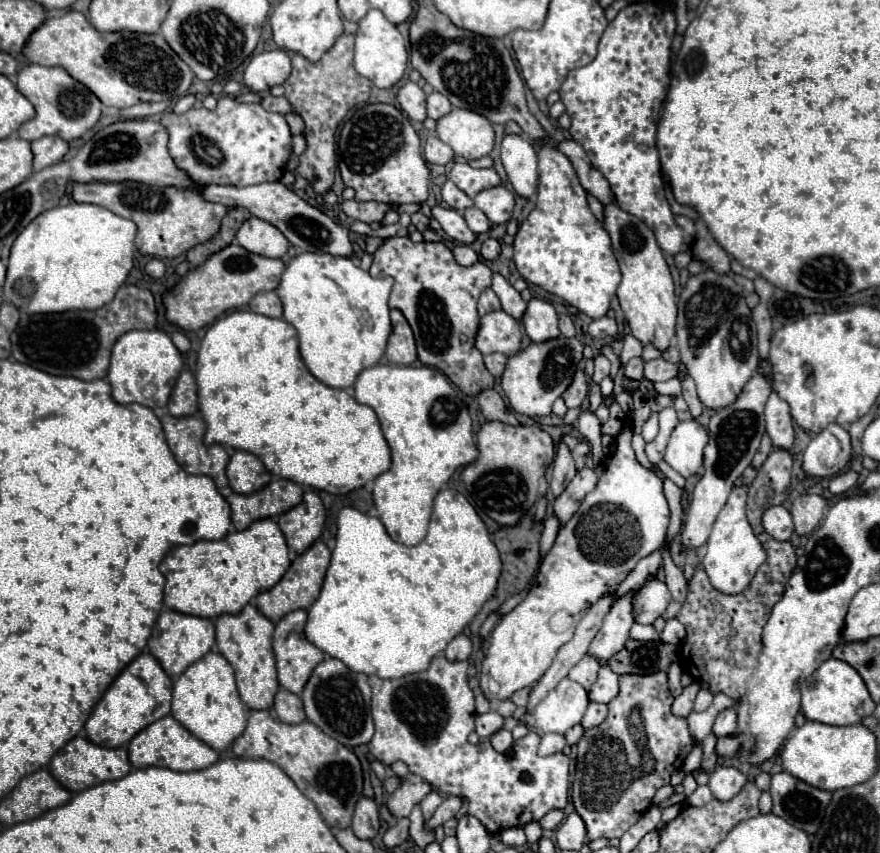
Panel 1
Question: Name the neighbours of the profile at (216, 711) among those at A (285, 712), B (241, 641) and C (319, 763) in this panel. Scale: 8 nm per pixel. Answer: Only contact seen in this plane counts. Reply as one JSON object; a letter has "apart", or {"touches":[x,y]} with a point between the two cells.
{"A":"apart","B":{"touches":[234,678]},"C":{"touches":[243,732]}}

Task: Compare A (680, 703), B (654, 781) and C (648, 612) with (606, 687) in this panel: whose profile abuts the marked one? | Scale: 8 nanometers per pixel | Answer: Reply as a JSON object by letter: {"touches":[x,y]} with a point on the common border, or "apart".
{"A":"apart","B":{"touches":[618,691]},"C":"apart"}

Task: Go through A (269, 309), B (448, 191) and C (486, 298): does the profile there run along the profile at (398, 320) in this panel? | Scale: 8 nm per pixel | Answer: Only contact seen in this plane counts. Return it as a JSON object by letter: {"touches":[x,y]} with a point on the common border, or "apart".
{"A":"apart","B":"apart","C":"apart"}

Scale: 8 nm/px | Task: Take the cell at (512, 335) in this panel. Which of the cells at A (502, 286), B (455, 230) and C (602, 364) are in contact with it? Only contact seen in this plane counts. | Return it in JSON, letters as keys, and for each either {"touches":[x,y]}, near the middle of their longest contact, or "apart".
{"A":{"touches":[510,315]},"B":"apart","C":"apart"}

